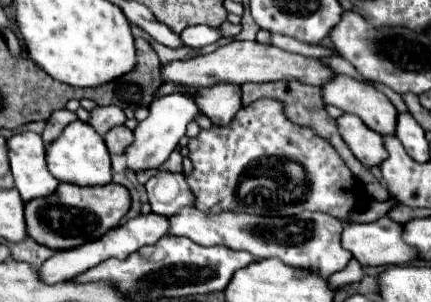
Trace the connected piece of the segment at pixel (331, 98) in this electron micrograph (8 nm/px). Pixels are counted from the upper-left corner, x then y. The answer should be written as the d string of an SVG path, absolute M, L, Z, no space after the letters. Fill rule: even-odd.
M334 75L320 85L326 105L334 105L346 113L358 115L370 129L380 135L390 135L396 129L398 111L388 97L376 91L372 85L356 81L348 75Z

